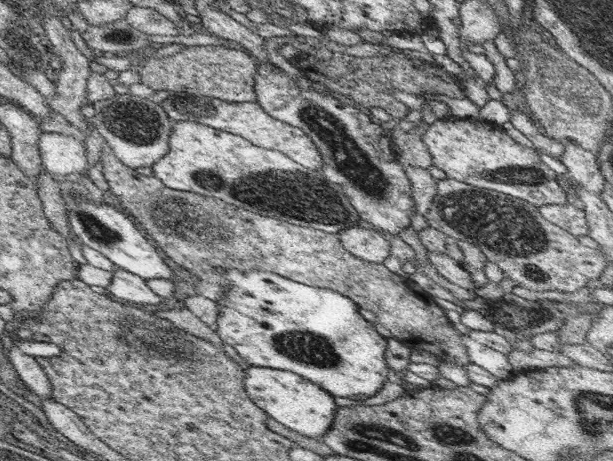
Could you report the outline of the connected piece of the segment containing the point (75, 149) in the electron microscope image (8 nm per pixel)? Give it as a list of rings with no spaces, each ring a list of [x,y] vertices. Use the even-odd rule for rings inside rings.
[[[44,132],[39,139],[41,164],[54,177],[66,177],[69,174],[82,174],[90,166],[90,151],[84,142],[62,134]]]

